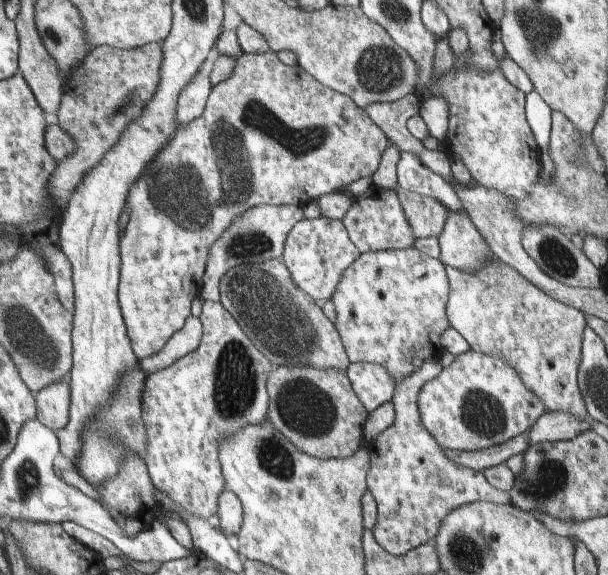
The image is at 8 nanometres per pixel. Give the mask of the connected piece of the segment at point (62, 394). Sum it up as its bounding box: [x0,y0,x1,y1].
[34,379,69,432]

